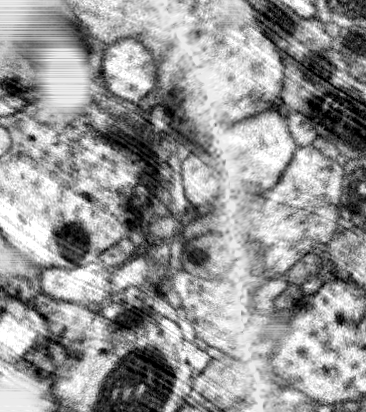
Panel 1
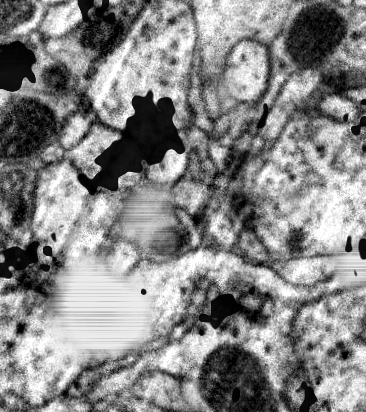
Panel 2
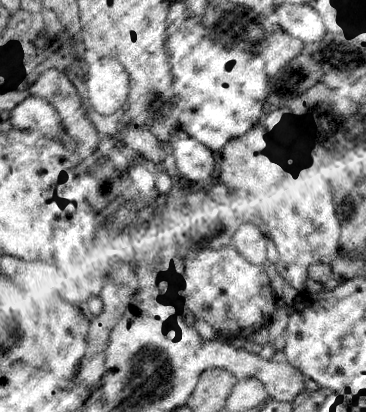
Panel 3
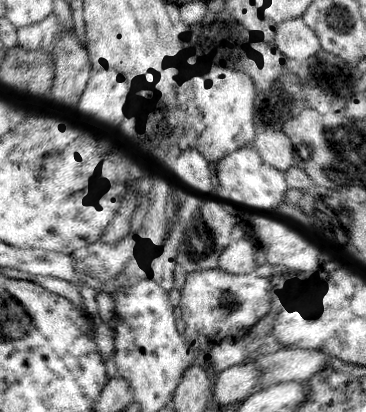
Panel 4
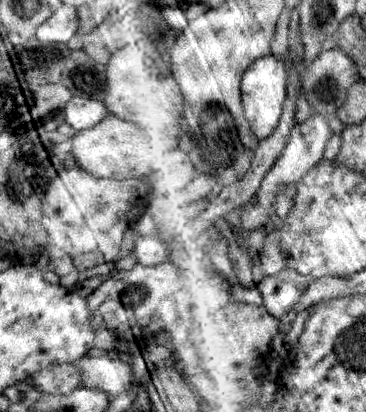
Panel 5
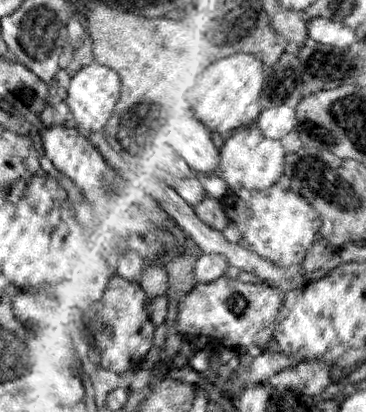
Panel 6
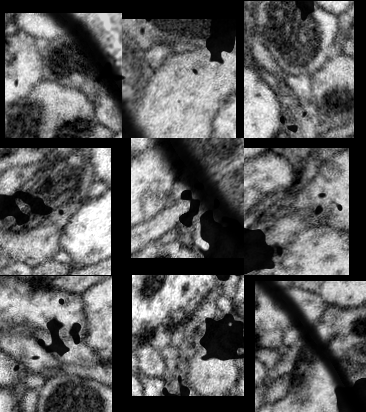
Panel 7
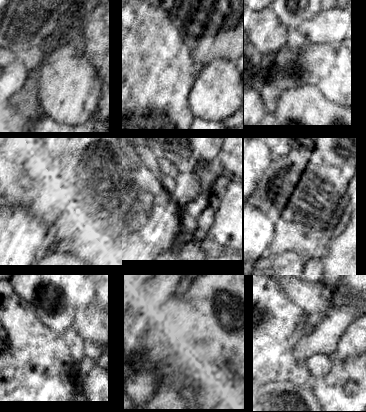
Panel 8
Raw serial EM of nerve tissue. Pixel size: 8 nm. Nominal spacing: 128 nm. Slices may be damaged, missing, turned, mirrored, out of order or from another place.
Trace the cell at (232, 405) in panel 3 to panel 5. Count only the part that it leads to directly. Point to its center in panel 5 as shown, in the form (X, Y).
(114, 377)

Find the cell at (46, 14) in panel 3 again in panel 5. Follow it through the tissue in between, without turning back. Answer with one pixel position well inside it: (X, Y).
(365, 64)

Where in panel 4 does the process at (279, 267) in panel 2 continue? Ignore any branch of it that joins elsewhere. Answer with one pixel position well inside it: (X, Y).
(1, 255)

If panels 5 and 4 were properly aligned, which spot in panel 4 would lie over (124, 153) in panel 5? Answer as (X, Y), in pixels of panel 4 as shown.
(240, 185)

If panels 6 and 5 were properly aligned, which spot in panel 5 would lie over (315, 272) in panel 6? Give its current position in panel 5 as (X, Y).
(58, 277)

